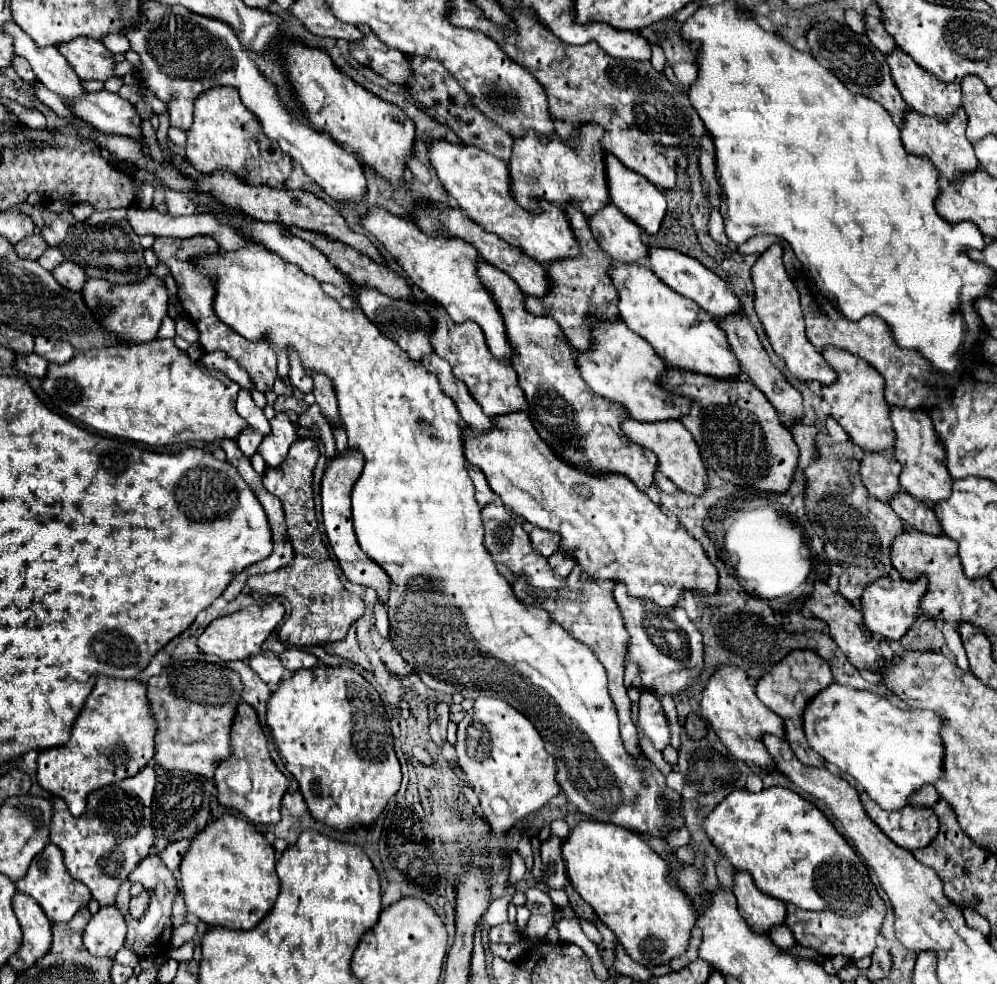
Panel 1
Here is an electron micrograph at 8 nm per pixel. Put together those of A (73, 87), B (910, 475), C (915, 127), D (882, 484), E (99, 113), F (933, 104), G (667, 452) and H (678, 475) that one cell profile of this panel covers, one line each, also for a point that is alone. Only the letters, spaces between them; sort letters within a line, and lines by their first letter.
A
B
C
D
E
F
G H

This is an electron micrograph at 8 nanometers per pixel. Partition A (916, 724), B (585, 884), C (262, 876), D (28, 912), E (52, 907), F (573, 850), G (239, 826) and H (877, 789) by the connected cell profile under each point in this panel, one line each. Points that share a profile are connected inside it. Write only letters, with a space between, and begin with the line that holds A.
A H
B F
C G
D
E

